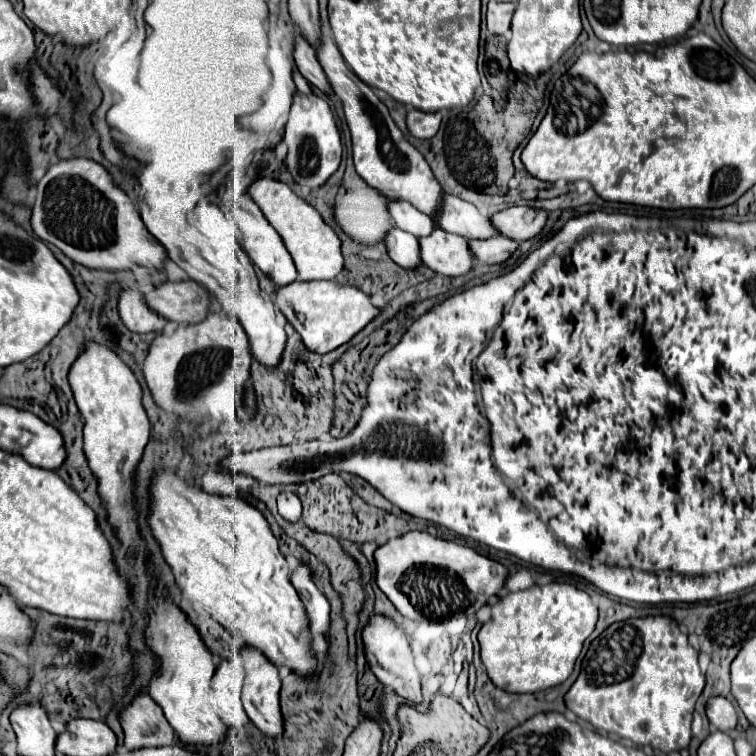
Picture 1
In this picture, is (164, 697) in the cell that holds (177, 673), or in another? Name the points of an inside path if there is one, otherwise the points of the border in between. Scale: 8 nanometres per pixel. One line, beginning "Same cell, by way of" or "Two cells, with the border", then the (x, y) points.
Same cell, by way of (165, 696)

